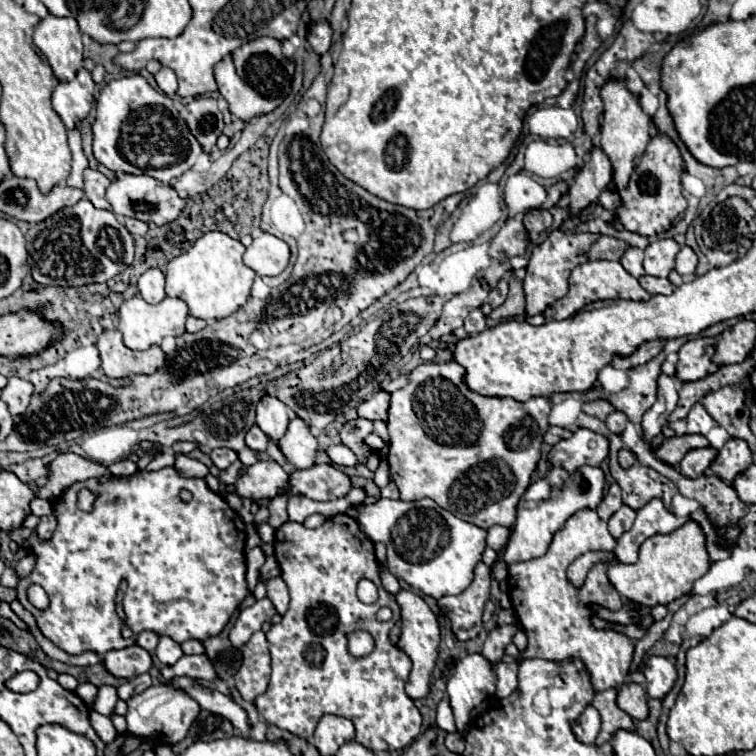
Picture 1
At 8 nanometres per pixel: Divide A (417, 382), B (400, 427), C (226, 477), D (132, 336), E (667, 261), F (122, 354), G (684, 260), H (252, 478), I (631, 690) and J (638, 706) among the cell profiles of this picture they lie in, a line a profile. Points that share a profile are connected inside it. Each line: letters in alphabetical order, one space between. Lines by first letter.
A B
C
D
E
F
G
H
I J

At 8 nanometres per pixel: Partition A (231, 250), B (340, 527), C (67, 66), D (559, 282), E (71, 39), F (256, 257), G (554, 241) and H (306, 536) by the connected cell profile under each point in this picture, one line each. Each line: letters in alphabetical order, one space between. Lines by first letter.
A
B H
C E
D G
F

